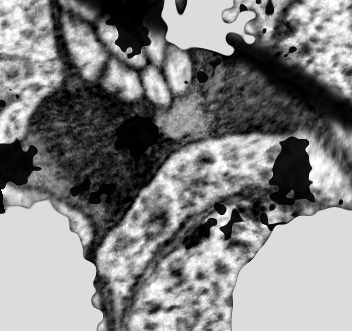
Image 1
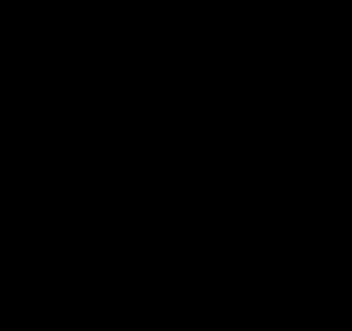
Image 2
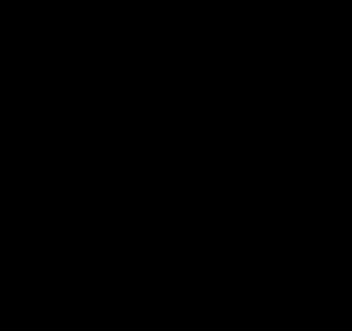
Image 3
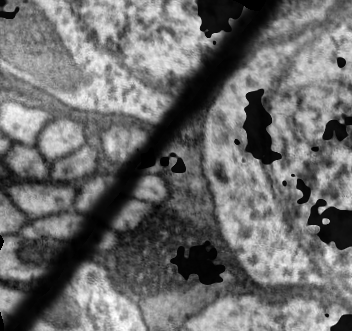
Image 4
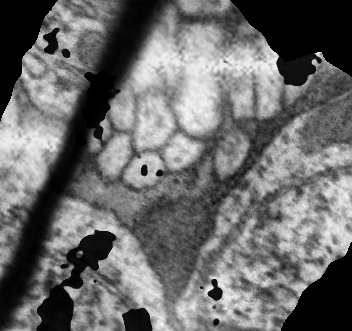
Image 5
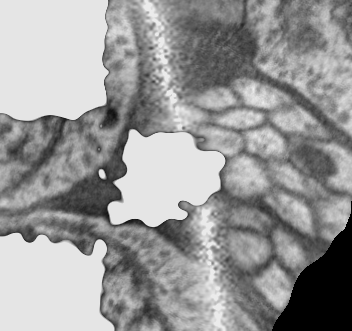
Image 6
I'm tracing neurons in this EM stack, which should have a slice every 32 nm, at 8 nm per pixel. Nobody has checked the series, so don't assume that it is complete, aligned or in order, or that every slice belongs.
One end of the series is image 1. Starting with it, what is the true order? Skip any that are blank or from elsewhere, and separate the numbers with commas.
1, 6, 4, 5

